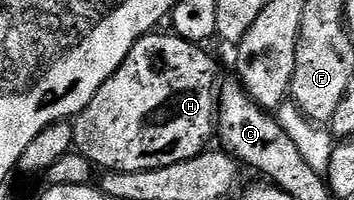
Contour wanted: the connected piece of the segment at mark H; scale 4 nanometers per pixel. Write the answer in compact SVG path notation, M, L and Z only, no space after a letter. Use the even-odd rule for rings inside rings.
M175 34L141 36L119 69L95 93L93 100L72 120L73 145L90 163L105 171L146 171L179 165L210 146L221 102L217 63L204 46L189 43Z

